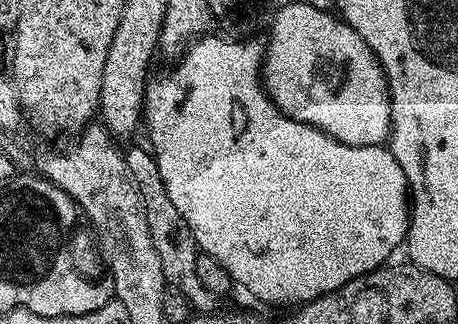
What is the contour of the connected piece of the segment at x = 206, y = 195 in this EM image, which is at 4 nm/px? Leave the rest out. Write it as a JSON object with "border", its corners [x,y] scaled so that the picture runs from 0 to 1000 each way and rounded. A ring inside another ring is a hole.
{"border":[[[456,127],[434,133],[432,151],[417,157],[417,173],[393,179],[384,194],[376,219],[356,219],[338,235],[332,228],[319,247],[308,367],[317,392],[321,380],[321,417],[330,426],[325,454],[343,497],[352,559],[360,559],[369,620],[386,633],[386,657],[395,657],[404,694],[413,694],[428,765],[441,784],[465,793],[465,806],[476,806],[483,830],[504,846],[507,877],[522,883],[524,873],[544,907],[559,910],[574,935],[659,941],[714,910],[727,892],[745,892],[745,880],[808,836],[821,836],[852,802],[845,796],[869,762],[873,772],[882,759],[893,685],[893,580],[884,534],[858,485],[852,451],[764,454],[683,386],[616,355],[574,275],[574,179],[561,151],[496,154],[487,139]]]}

